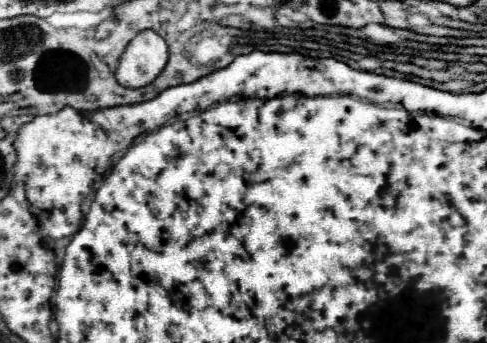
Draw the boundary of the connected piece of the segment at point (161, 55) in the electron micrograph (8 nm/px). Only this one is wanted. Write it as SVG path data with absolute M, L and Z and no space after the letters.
M153 30L139 32L121 56L115 78L125 88L143 88L163 72L167 60L167 42Z

